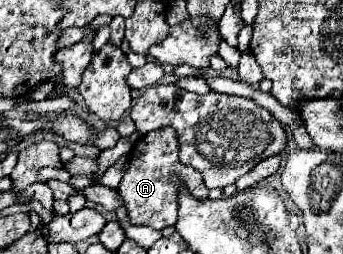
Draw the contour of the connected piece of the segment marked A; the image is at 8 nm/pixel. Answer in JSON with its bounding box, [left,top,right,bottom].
[118,128,208,230]

